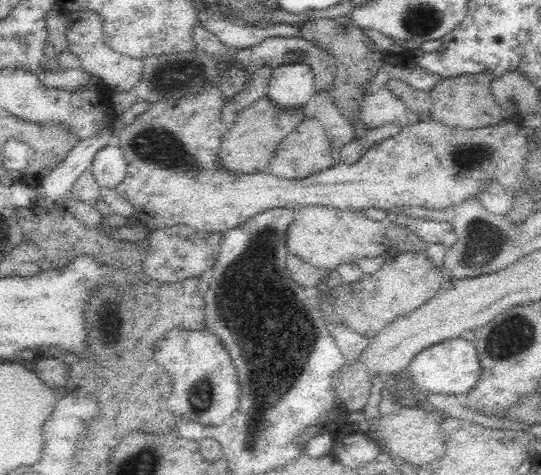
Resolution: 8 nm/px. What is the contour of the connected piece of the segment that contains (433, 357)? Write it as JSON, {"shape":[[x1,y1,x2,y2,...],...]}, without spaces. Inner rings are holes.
{"shape":[[457,337,444,340,430,348,422,350,405,366,402,382,407,383,419,393,431,391,435,394,465,394,481,378,481,363,473,342]]}

